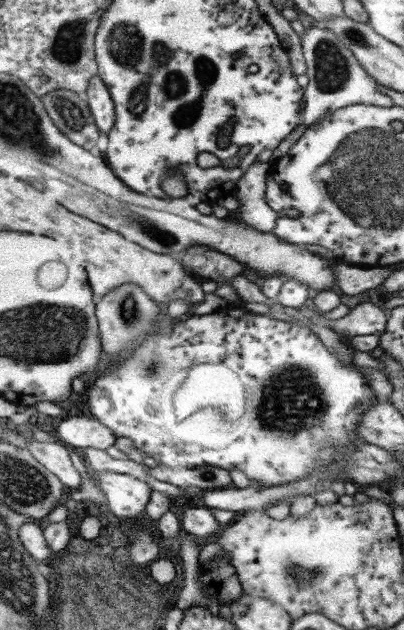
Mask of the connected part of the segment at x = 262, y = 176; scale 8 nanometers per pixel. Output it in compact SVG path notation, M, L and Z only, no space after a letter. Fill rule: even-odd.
M255 162L239 181L235 197L240 201L238 221L253 226L260 232L273 232L278 218L288 216L297 218L295 209L282 210L276 213L267 202L268 176L274 164Z

